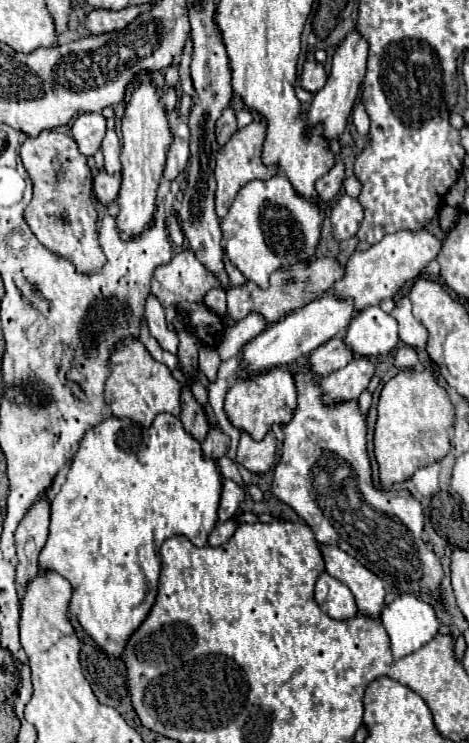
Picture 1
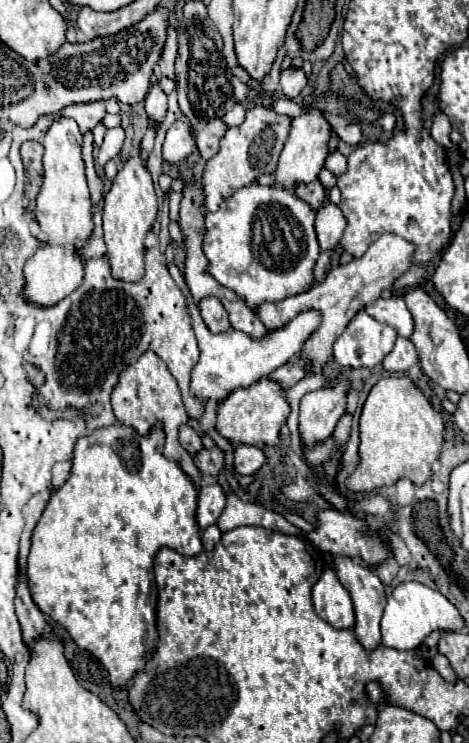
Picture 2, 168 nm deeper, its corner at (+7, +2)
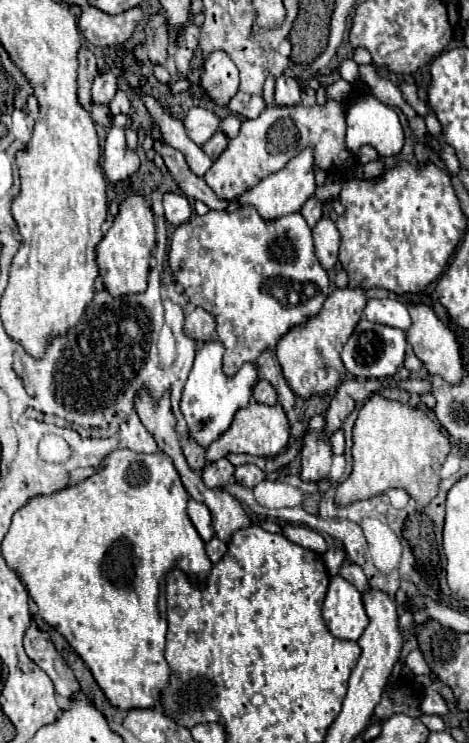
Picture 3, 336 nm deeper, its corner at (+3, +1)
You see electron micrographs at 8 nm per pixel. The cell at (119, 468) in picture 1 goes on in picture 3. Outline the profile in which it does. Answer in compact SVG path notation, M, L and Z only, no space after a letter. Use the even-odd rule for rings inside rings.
M116 449L108 453L96 473L82 483L52 495L34 497L14 515L12 527L2 541L4 559L26 583L42 621L64 635L70 647L90 667L108 701L118 709L152 709L158 703L160 691L168 685L170 667L164 659L168 627L164 597L166 573L182 569L202 583L212 567L204 551L204 541L186 513L188 499L180 475L166 453L146 455ZM132 553L136 557L134 575L128 573Z

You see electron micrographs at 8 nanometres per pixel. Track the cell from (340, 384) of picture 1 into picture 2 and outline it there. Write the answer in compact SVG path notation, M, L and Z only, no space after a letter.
M340 382L334 388L310 392L300 402L298 432L306 448L314 448L332 436L340 416L346 410L348 382Z

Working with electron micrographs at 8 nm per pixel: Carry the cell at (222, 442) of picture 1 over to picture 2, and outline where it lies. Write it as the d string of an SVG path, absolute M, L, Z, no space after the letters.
M204 448L194 456L194 464L202 474L218 476L220 470L224 468L224 452L220 448L212 448L212 450Z

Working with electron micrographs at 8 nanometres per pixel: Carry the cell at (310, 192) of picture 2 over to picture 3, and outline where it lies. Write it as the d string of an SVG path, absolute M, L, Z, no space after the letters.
M314 195L302 205L302 215L304 215L304 219L308 221L308 225L312 227L312 225L316 225L316 221L322 217L322 211L324 209L324 203L322 201L318 201Z

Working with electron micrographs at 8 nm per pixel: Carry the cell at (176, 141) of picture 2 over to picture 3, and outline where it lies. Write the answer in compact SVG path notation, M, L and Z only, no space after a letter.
M206 107L190 109L186 119L184 119L186 135L196 145L204 145L218 131L218 125L220 125L220 119Z

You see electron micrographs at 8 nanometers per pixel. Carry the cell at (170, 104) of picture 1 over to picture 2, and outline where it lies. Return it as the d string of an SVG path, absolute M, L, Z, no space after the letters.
M149 121L147 132L144 134L141 140L141 148L145 154L148 155L152 152L157 133L158 130L156 129L154 122Z

